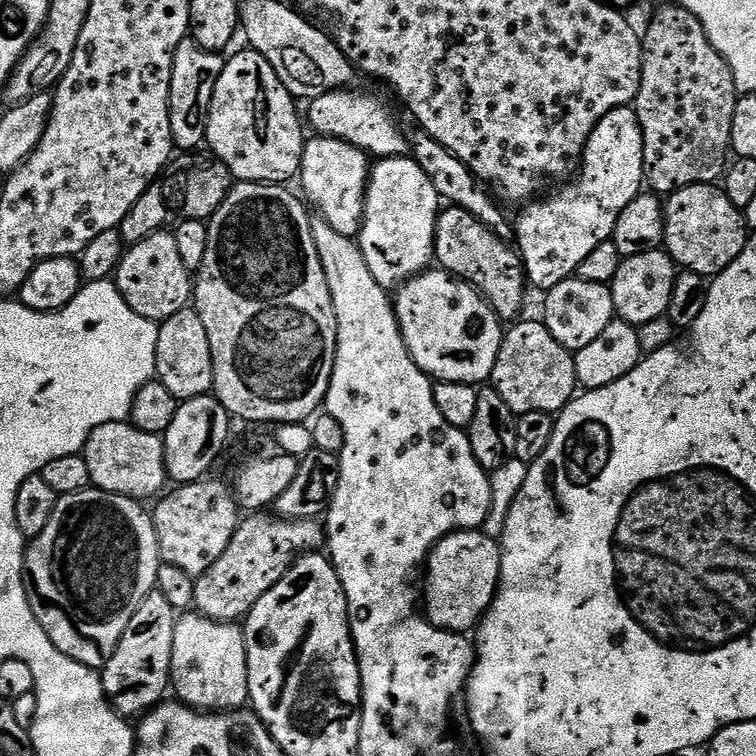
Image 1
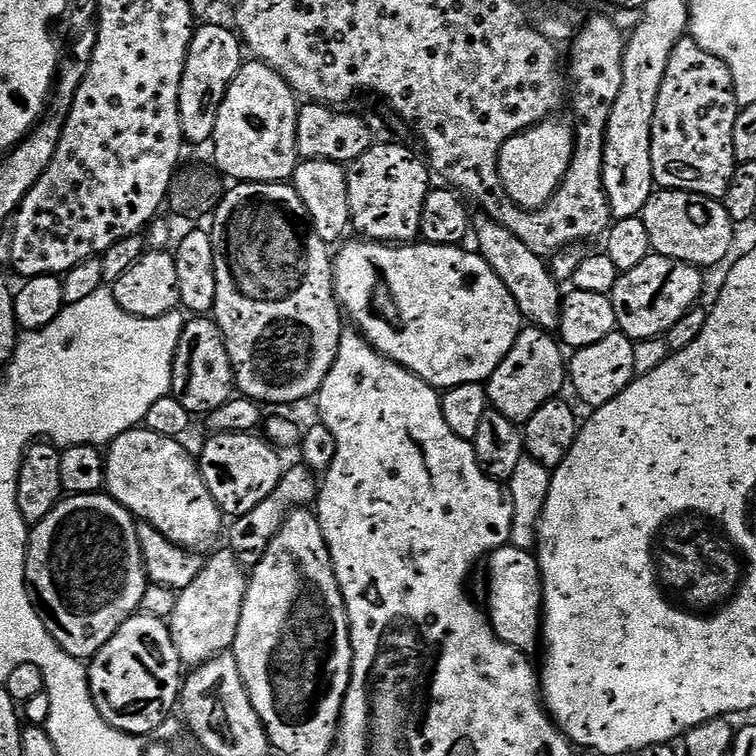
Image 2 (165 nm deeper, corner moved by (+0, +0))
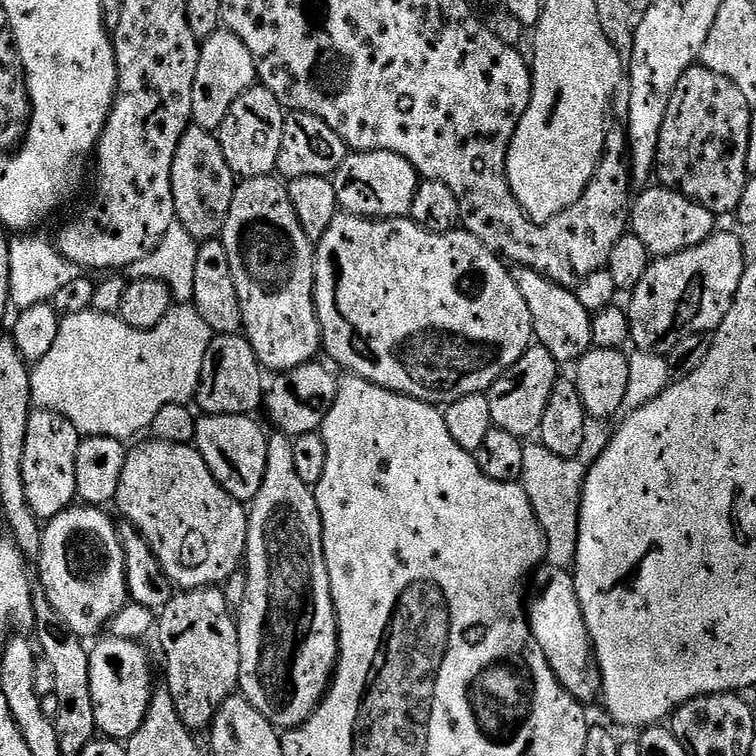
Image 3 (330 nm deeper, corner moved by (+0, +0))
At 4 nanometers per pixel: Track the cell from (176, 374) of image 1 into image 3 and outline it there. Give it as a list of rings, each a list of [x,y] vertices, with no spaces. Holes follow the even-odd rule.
[[[213,335],[210,346],[206,350],[206,358],[202,358],[202,370],[194,397],[195,407],[207,415],[246,416],[255,413],[255,408],[261,407],[266,395],[266,379],[264,380],[263,375],[265,376],[265,373],[247,336]]]

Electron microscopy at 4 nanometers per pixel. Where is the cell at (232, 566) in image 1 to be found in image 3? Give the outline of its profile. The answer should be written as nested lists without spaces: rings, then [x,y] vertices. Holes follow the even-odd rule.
[[[219,587],[210,588],[190,588],[180,590],[173,595],[172,601],[165,608],[159,609],[158,612],[158,636],[160,632],[160,648],[164,651],[164,664],[168,667],[168,680],[166,686],[170,690],[170,694],[174,698],[174,706],[178,710],[178,718],[182,718],[182,722],[188,731],[193,734],[200,734],[200,731],[211,729],[214,714],[222,706],[222,702],[230,699],[240,686],[240,629],[238,627],[237,617],[234,615],[233,609],[228,608],[226,598],[223,591]]]

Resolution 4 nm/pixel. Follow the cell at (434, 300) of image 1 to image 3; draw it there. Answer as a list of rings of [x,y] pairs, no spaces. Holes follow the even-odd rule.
[[[337,214],[334,222],[330,222],[330,230],[322,234],[315,249],[314,302],[320,323],[322,348],[325,353],[329,352],[332,355],[331,363],[341,364],[345,373],[361,376],[386,390],[401,392],[427,404],[447,406],[453,404],[458,398],[487,393],[494,381],[506,370],[510,370],[510,366],[514,366],[514,362],[518,362],[518,358],[522,358],[522,354],[526,354],[526,350],[534,343],[530,309],[526,306],[518,286],[514,286],[509,265],[482,242],[478,242],[474,234],[463,230],[431,232],[418,226],[410,218],[373,220],[362,216]]]

